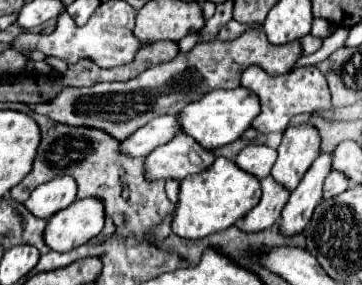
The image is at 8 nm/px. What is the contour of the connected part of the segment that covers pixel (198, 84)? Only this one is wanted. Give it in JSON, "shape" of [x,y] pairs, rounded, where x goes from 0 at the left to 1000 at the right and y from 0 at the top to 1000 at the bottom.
{"shape":[[[688,105],[655,140],[633,147],[550,147],[533,161],[533,175],[500,182],[467,218],[417,232],[351,288],[273,288],[246,309],[174,309],[152,351],[130,365],[97,365],[86,379],[146,414],[152,428],[279,449],[323,491],[345,491],[345,477],[362,477],[362,463],[378,463],[428,407],[500,393],[500,379],[511,379],[522,358],[550,351],[583,316],[655,309],[660,267],[682,232],[710,225],[743,260],[782,260],[798,253],[831,196],[831,140],[760,161],[738,140],[727,105]]]}

